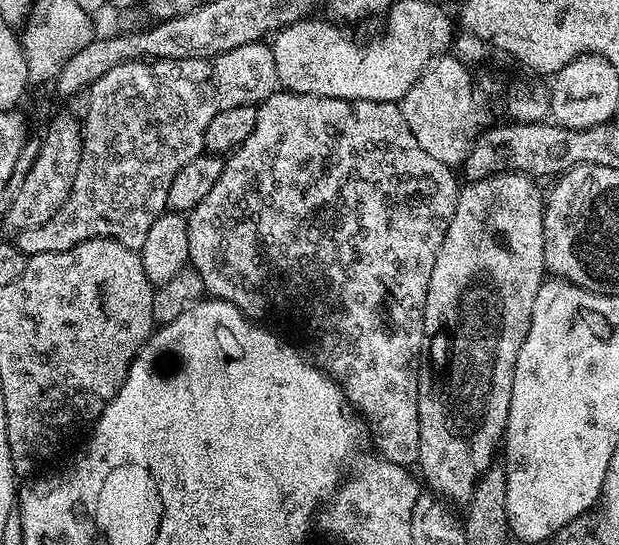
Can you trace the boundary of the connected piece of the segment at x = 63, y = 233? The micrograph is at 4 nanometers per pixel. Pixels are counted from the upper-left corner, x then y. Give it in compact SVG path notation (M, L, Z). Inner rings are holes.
M151 59L149 62L112 66L108 74L90 85L88 94L98 96L98 100L94 100L94 108L106 108L106 124L110 124L110 128L102 132L106 140L98 136L98 144L94 144L94 148L102 148L102 154L88 156L88 164L92 170L98 166L98 174L96 170L94 174L80 170L80 176L75 176L76 190L71 190L70 197L60 206L58 213L43 225L17 233L19 250L30 256L72 250L72 246L92 238L108 238L141 250L152 222L167 211L172 178L176 178L176 174L180 174L180 170L184 170L192 158L203 155L204 130L208 130L208 122L212 122L216 111L212 68L205 60Z

